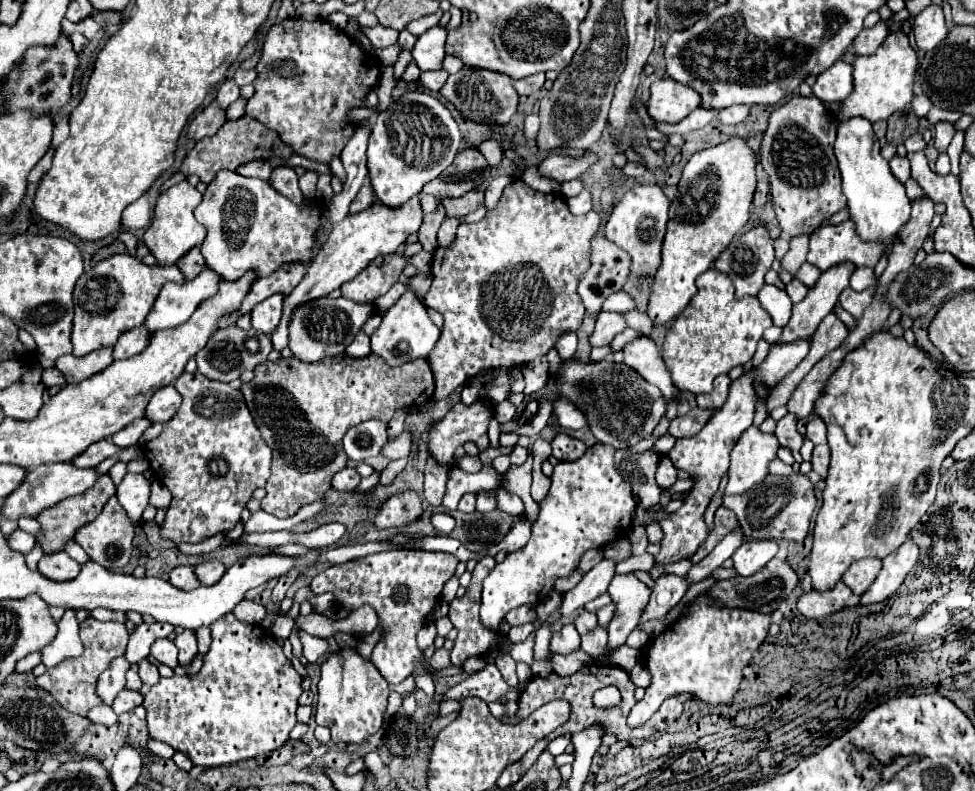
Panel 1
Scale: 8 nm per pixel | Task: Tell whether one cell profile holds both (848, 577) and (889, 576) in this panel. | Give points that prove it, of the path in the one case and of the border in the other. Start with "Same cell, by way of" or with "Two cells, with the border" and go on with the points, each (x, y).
Two cells, with the border (857, 599), (859, 599), (870, 588), (870, 585), (874, 583), (876, 577), (880, 574), (883, 565), (882, 560)

